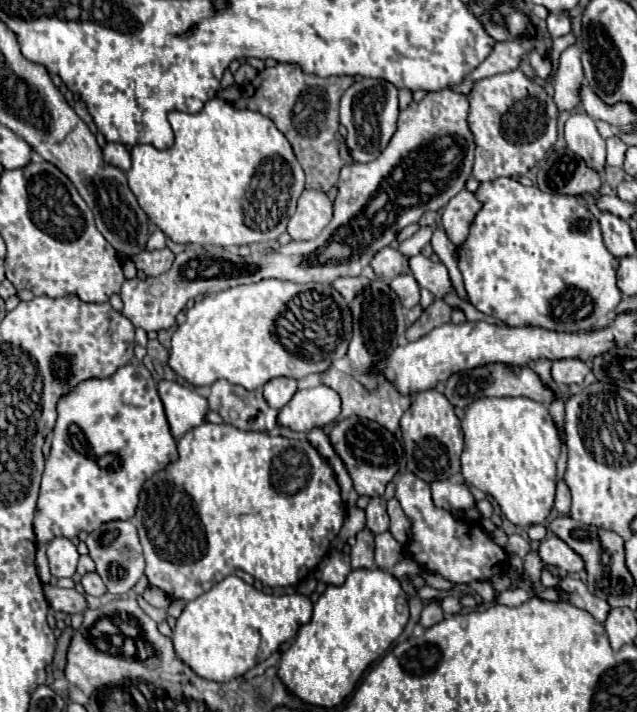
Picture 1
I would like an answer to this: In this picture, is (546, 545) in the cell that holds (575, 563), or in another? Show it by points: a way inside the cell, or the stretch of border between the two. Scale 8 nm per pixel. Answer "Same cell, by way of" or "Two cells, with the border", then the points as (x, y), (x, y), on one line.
Same cell, by way of (548, 559)

